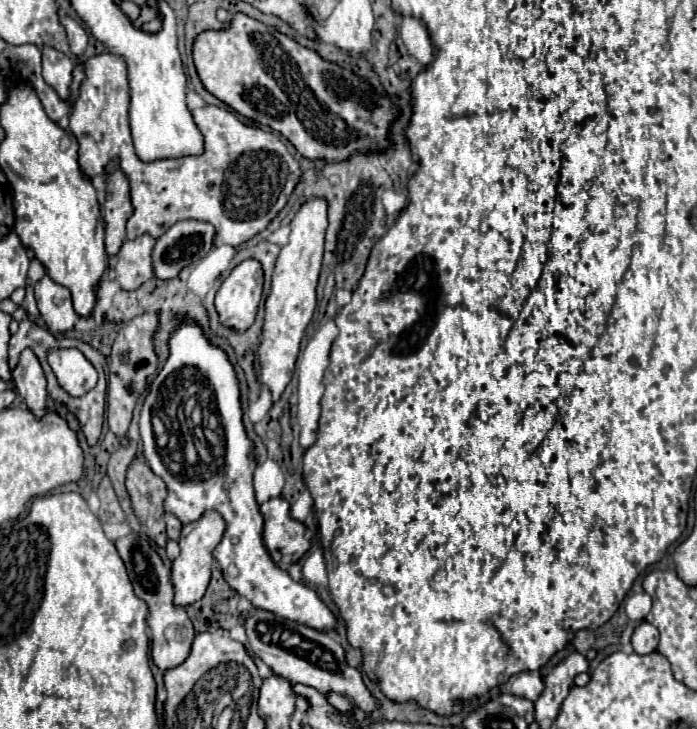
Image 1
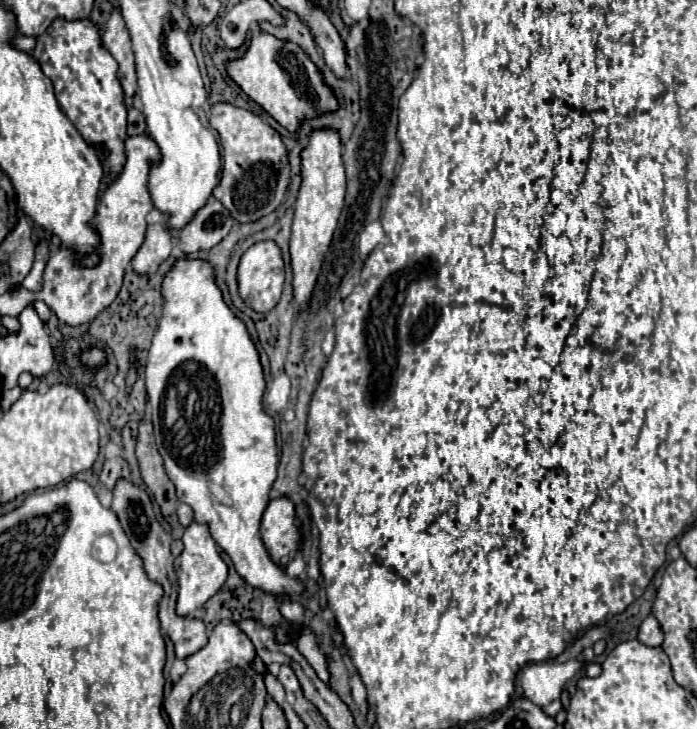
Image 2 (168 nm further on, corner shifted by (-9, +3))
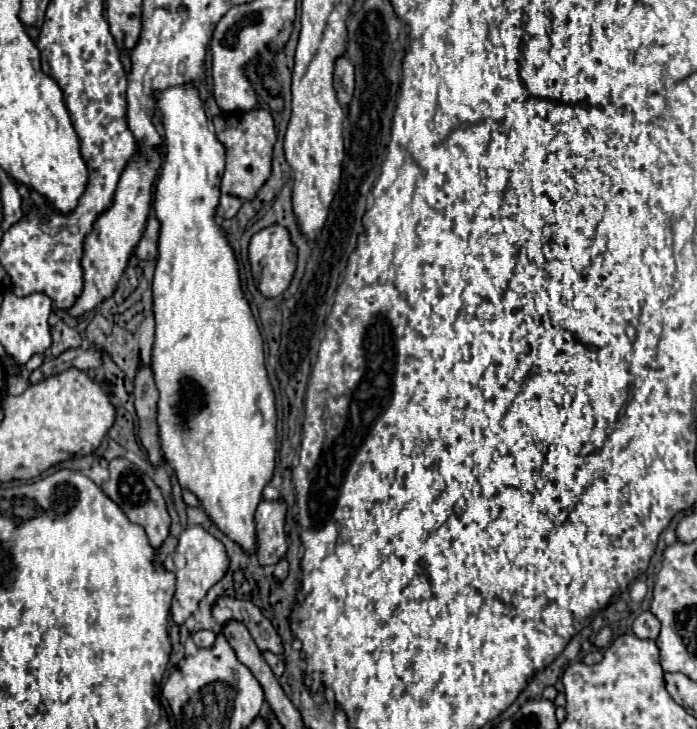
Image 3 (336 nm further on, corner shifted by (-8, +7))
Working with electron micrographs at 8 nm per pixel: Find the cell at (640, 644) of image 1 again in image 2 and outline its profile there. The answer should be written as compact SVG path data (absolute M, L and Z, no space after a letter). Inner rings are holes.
M647 616L639 626L639 642L645 646L661 646L663 644L663 630L655 616Z

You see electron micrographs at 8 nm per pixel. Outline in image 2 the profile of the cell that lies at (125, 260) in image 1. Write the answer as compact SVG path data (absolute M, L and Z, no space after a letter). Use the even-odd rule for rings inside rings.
M165 224L147 226L145 242L131 260L133 272L141 276L155 274L157 268L171 256L171 250L173 250L173 238L167 226Z

